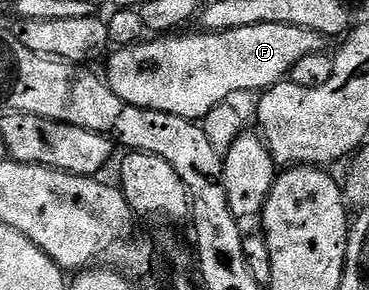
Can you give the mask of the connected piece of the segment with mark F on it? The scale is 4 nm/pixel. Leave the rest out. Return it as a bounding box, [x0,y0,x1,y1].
[104,24,327,120]

